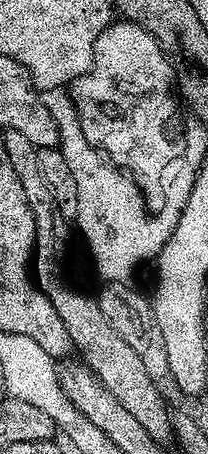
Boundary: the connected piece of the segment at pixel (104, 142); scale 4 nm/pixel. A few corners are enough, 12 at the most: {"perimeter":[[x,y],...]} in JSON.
{"perimeter":[[114,21],[74,80],[84,137],[123,158],[161,148],[174,66],[142,26]]}

